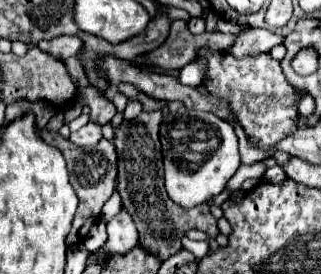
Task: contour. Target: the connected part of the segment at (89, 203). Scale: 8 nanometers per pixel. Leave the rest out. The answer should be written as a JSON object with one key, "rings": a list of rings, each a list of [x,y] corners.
{"rings":[[[41,129],[41,139],[59,149],[67,161],[67,169],[69,169],[69,181],[79,197],[79,209],[75,213],[75,219],[73,219],[73,227],[71,227],[71,233],[67,237],[67,243],[73,245],[73,243],[81,243],[85,241],[89,229],[101,219],[101,209],[105,205],[105,201],[113,195],[115,191],[115,175],[117,175],[117,153],[115,153],[115,145],[107,139],[101,139],[99,145],[95,145],[95,149],[77,149],[75,145],[71,145],[69,141],[65,141],[65,137],[61,137],[59,133],[51,133],[47,129]]]}

